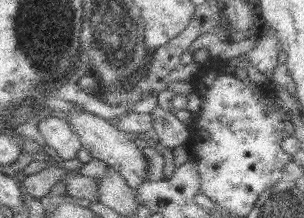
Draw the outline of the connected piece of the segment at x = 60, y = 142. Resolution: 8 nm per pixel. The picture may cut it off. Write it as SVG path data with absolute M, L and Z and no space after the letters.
M46 113L37 123L37 130L45 144L56 151L60 160L83 157L80 140L67 121L51 117Z

